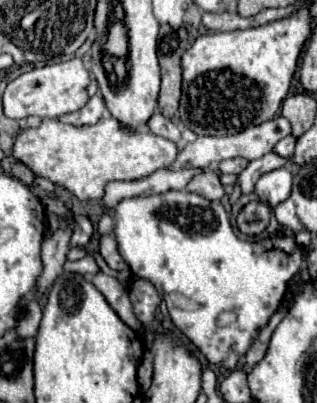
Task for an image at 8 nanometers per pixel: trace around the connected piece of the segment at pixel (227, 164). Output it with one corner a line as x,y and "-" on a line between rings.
232,158
232,160
224,160
224,174
240,174
246,168
248,160
244,158

